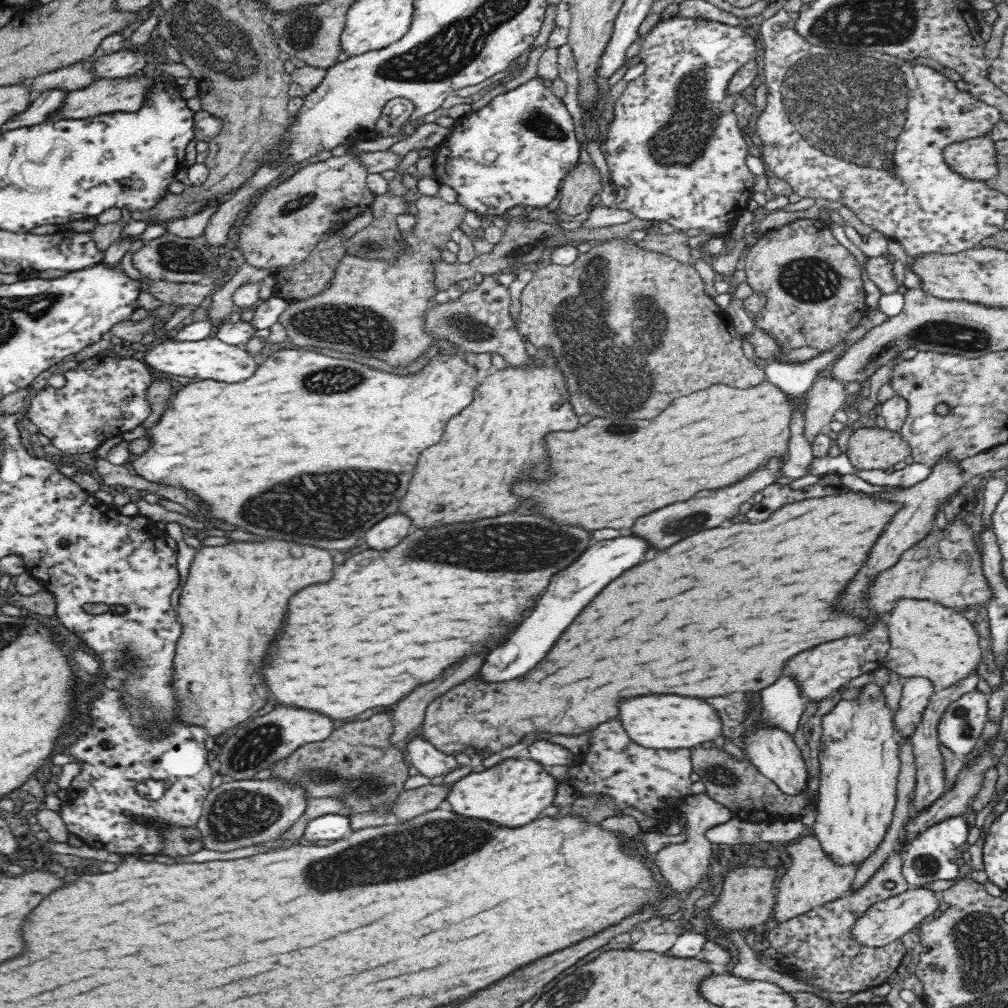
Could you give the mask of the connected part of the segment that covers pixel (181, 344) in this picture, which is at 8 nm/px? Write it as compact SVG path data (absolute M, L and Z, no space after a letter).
M214 335L199 341L167 341L146 349L144 362L156 370L186 378L198 380L218 380L218 382L240 382L248 380L252 372L256 372L258 364L254 354L250 354L243 346L226 344Z

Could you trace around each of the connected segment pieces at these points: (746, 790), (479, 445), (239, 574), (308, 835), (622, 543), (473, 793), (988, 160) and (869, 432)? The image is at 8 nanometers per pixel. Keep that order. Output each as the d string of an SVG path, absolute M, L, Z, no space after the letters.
M698 746L691 748L689 753L692 770L699 774L699 780L707 786L707 795L731 809L732 816L741 821L764 823L796 820L804 806L808 804L808 791L806 791L808 782L800 794L790 796L784 794L772 780L758 771L750 760L745 758L743 761L738 761L723 751L722 747L704 749Z
M550 349L539 350L544 356L542 366L537 366L532 357L527 358L527 369L506 365L490 374L478 385L474 392L474 400L460 416L454 416L448 422L448 428L444 430L442 440L426 448L420 456L420 462L416 464L416 472L410 480L410 488L400 502L398 512L410 516L411 525L414 528L432 528L442 524L454 524L454 522L472 522L480 518L492 518L506 514L510 510L516 510L516 504L520 504L520 498L514 498L510 492L510 482L522 476L546 478L546 450L542 438L556 430L576 430L579 416L574 412L571 397L564 380L564 375L556 363L556 358Z
M284 540L231 541L219 546L204 546L198 550L189 566L176 609L182 625L180 638L176 642L172 674L172 686L178 701L178 719L188 725L204 727L216 739L240 723L248 722L250 716L268 702L268 690L258 678L258 658L268 652L270 640L274 634L278 634L286 614L284 608L288 598L306 584L330 580L332 570L334 562L328 550Z
M328 813L310 820L308 826L303 830L304 840L336 840L340 841L352 830L349 823L350 817L338 813Z
M623 532L622 535L609 540L600 540L589 546L586 552L578 558L578 562L570 564L556 576L552 576L550 586L546 588L544 596L536 602L536 608L532 614L522 622L522 626L514 632L514 636L502 644L500 648L492 650L488 654L488 660L484 662L480 676L488 682L500 682L500 680L512 680L528 670L532 670L554 646L558 636L564 632L564 628L580 614L580 610L616 576L624 574L632 566L640 564L648 554L650 544L632 532Z
M506 760L498 766L472 772L456 781L447 792L447 807L456 814L472 819L489 820L499 826L524 826L553 803L558 782L546 767L534 760Z
M989 134L949 144L943 150L944 161L968 179L990 180L998 173L994 144Z
M879 427L854 430L847 448L856 470L886 470L911 456L911 448L899 432Z

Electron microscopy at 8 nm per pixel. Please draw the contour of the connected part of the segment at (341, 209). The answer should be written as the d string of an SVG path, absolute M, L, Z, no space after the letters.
M346 153L341 157L330 157L327 160L303 164L285 182L268 187L252 202L252 208L240 229L237 250L241 252L244 262L254 268L272 268L289 266L302 262L314 250L318 240L328 232L333 236L339 233L340 226L369 212L373 206L375 194L370 193L366 184L367 168L355 154Z

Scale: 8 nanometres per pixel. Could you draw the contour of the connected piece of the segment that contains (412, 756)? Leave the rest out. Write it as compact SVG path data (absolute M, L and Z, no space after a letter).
M410 736L404 745L407 753L408 762L418 770L417 774L428 776L428 778L436 778L436 776L444 776L450 774L454 770L461 768L456 760L452 760L452 756L442 754L440 750L423 736Z

